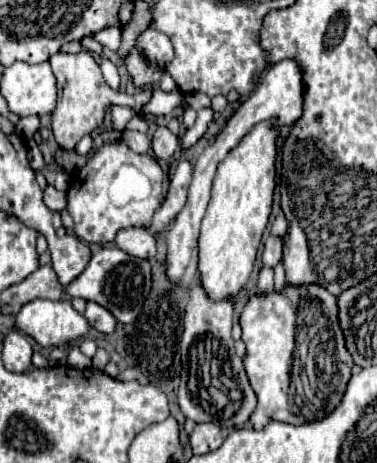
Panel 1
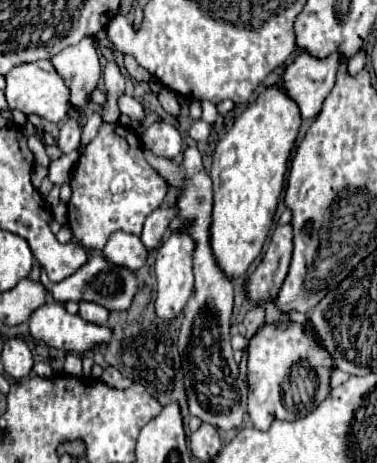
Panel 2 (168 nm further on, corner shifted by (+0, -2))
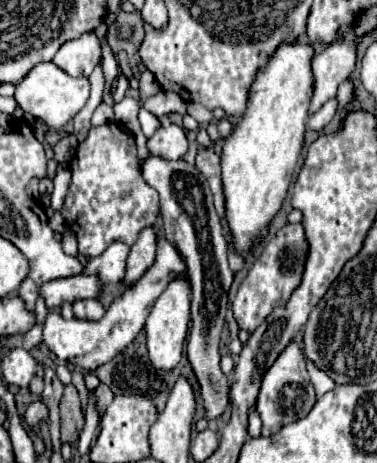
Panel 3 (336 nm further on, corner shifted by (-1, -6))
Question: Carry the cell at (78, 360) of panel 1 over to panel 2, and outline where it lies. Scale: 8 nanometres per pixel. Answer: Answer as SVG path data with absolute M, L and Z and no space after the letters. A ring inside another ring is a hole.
M69 352L67 358L65 358L65 366L63 370L67 374L73 374L73 376L81 376L83 374L83 366L81 366L81 356L75 354L75 352Z

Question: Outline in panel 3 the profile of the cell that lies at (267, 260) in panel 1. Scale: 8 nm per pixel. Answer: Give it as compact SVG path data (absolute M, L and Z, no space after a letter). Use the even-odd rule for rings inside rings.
M286 224L268 240L262 254L256 258L248 276L240 284L238 294L232 302L234 318L242 330L252 334L276 306L284 306L288 302L290 294L300 286L306 256L308 256L308 242L302 224Z

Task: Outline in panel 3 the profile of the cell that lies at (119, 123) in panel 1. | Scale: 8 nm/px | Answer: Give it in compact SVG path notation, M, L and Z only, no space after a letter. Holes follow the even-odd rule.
M42 62L36 64L28 76L16 86L16 102L22 106L24 112L32 114L34 118L42 120L46 126L50 128L64 128L88 102L90 96L90 80L88 78L74 78L70 74L66 74L64 70L60 70L56 64L52 62Z

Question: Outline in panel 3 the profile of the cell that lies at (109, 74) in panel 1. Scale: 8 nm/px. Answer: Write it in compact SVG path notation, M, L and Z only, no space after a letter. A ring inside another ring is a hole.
M140 108L140 114L138 114L138 120L140 120L140 124L142 124L142 132L146 134L146 138L150 138L158 128L160 128L160 122L158 122L158 118L152 114L152 112L148 112L148 110L144 110L144 108Z

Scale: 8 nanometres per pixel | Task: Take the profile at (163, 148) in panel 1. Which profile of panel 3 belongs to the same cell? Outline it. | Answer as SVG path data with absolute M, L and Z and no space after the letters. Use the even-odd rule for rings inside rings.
M170 124L162 126L160 132L156 132L152 138L148 138L148 150L150 154L162 156L166 160L180 160L188 150L188 140L182 126Z

